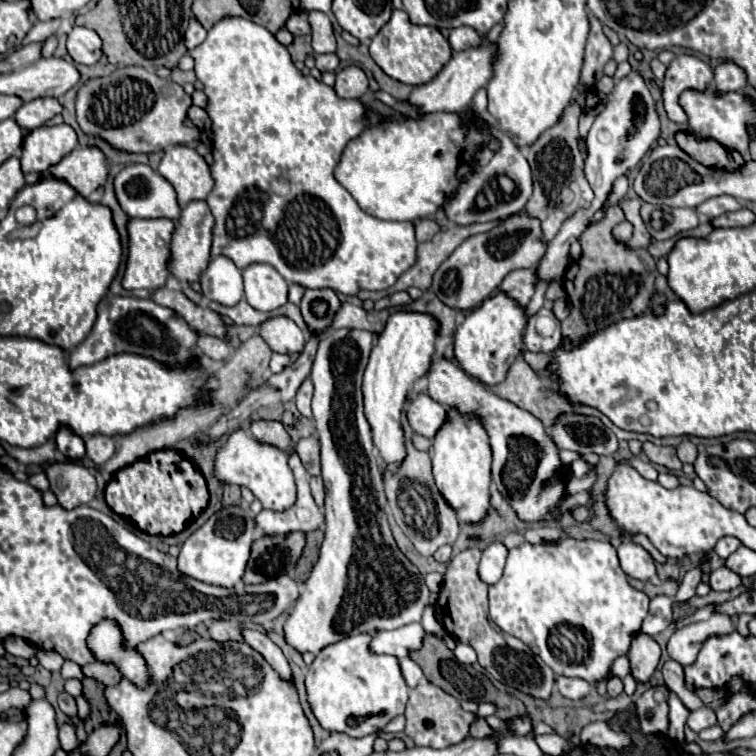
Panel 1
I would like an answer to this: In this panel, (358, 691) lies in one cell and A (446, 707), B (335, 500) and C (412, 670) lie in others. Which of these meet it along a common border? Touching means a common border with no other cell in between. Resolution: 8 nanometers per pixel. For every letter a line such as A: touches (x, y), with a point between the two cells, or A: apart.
A: touches (407, 701)
B: touches (343, 638)
C: touches (403, 674)

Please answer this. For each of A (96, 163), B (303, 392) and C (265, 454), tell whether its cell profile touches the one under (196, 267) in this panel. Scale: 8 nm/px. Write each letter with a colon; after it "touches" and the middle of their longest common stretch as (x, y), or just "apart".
A: apart
B: apart
C: apart

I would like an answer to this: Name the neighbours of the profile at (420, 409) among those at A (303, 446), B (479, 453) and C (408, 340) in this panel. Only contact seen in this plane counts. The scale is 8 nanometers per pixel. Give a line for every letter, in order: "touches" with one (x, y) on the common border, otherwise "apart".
A: apart
B: touches (441, 424)
C: touches (406, 401)

